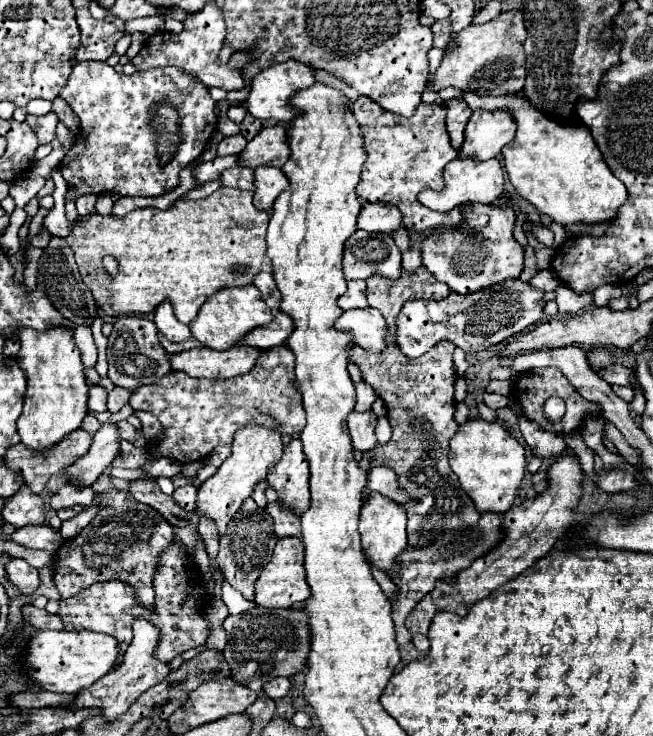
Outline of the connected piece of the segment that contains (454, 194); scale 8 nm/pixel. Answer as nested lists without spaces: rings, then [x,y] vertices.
[[[456,158],[444,168],[444,182],[446,182],[444,190],[440,192],[424,190],[418,194],[418,200],[424,202],[424,206],[438,212],[448,212],[462,202],[494,204],[502,196],[502,176],[504,176],[504,166],[498,158],[486,160],[486,162],[480,162],[476,158]]]

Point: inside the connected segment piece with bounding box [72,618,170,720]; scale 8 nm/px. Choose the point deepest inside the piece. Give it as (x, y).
(139, 670)

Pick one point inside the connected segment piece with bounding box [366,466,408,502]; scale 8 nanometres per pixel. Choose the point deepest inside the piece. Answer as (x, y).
(382, 480)

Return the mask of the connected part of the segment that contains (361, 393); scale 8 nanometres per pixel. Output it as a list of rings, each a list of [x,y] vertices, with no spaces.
[[[358,382],[356,384],[356,406],[354,406],[354,410],[356,412],[370,412],[376,398],[378,398],[376,392],[366,382]]]

